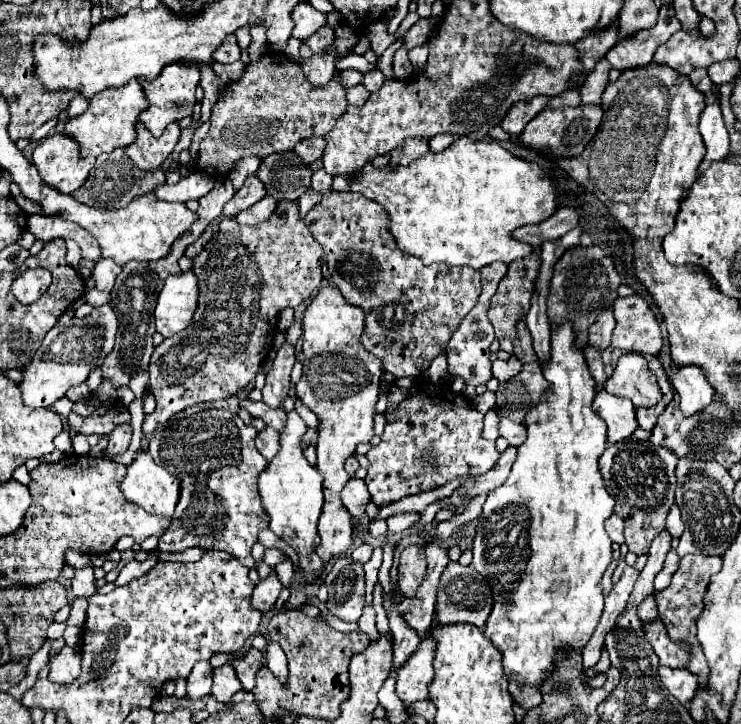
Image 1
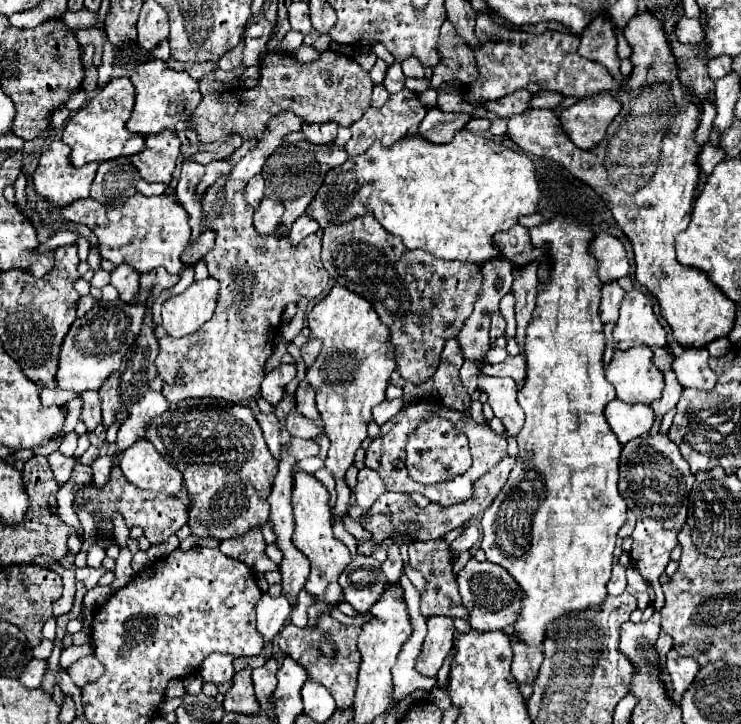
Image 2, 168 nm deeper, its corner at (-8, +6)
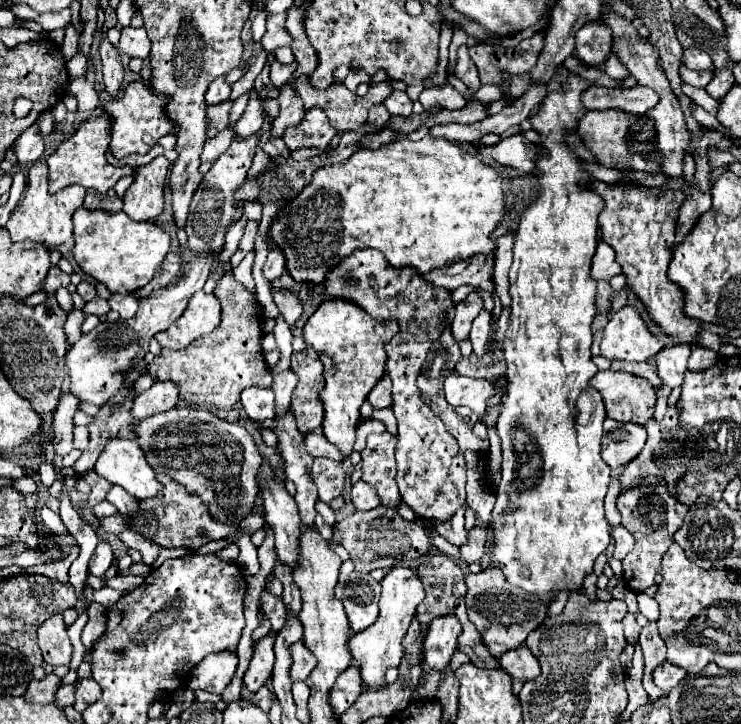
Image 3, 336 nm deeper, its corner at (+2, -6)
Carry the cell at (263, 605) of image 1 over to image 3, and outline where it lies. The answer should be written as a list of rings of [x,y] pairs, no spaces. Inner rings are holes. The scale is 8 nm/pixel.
[[[268,634],[254,648],[250,668],[244,674],[244,686],[252,694],[258,692],[268,682],[268,678],[272,676],[272,666],[274,666],[274,634]]]

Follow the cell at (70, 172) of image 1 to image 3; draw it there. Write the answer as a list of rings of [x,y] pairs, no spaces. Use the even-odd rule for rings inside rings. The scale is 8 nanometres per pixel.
[[[42,160],[34,162],[34,166],[28,174],[26,192],[6,224],[6,230],[10,232],[10,240],[12,242],[34,240],[34,242],[44,244],[48,250],[58,250],[62,256],[68,256],[74,250],[72,214],[82,206],[84,194],[86,194],[86,188],[72,184],[72,186],[64,188],[62,192],[50,196],[50,192],[48,192],[48,166]]]

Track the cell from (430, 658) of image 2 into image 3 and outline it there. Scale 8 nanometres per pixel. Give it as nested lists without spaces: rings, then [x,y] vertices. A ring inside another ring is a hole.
[[[442,616],[430,622],[426,642],[424,642],[424,662],[422,670],[444,670],[458,650],[458,636],[462,634],[462,624],[456,616]]]

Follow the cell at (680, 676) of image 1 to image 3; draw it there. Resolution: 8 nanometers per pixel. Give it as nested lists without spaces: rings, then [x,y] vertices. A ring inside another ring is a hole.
[[[662,662],[660,666],[656,666],[656,670],[652,672],[652,678],[654,678],[654,684],[660,686],[664,692],[670,692],[680,680],[684,680],[686,676],[686,670],[684,668],[678,668],[670,662]]]

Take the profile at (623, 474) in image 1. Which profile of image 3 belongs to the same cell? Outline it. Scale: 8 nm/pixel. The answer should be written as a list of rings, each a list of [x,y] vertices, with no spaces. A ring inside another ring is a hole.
[[[636,486],[618,496],[618,512],[622,514],[622,526],[630,530],[636,540],[634,550],[622,560],[624,566],[622,578],[630,590],[644,592],[648,586],[654,584],[654,576],[660,570],[662,554],[674,542],[674,532],[682,526],[682,520],[686,516],[686,506],[678,502],[674,496],[670,496],[664,486],[660,486],[660,494],[656,494],[648,486]]]

